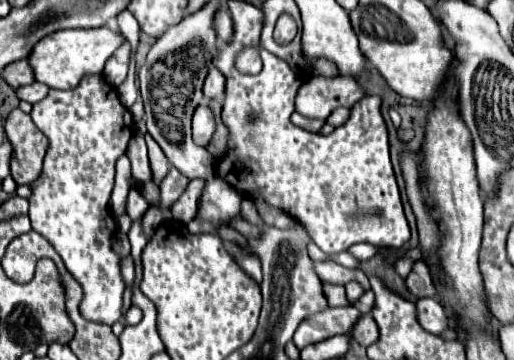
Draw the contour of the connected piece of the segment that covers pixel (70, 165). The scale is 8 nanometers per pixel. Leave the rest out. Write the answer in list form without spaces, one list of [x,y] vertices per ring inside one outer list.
[[[91,75],[91,77],[85,77],[75,89],[69,89],[69,91],[59,91],[59,89],[51,89],[49,95],[45,99],[41,99],[39,103],[33,105],[33,111],[31,111],[31,117],[33,117],[33,123],[47,135],[49,139],[49,151],[45,155],[45,163],[43,163],[43,173],[39,175],[37,181],[31,183],[31,195],[29,195],[29,219],[31,219],[31,227],[33,231],[41,233],[53,247],[55,251],[61,255],[65,267],[71,271],[71,275],[81,283],[83,291],[85,291],[85,297],[81,301],[81,315],[89,321],[97,321],[97,323],[107,323],[107,325],[113,325],[115,321],[119,321],[121,317],[121,303],[123,303],[123,291],[125,291],[125,281],[121,279],[121,257],[113,251],[113,237],[117,233],[117,225],[115,225],[115,219],[111,217],[109,213],[109,195],[113,191],[113,183],[115,183],[115,163],[121,155],[125,155],[127,151],[127,143],[129,139],[133,137],[133,117],[129,113],[129,109],[123,107],[123,103],[119,101],[119,95],[117,95],[117,89],[113,85],[109,85],[105,81],[103,75]]]

